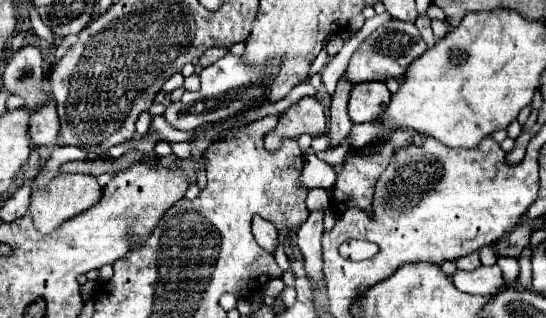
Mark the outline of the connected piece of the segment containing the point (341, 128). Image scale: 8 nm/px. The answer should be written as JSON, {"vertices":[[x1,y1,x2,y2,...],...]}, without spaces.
{"vertices":[[341,79,339,85,337,85,337,91,335,91,333,99,331,99,331,109,329,109,331,117,329,117,329,131,327,131,329,149,339,147,347,139,347,135,349,135,349,131,353,127,353,121,347,115,347,101,349,101,351,87,353,85,347,85,347,81]]}

